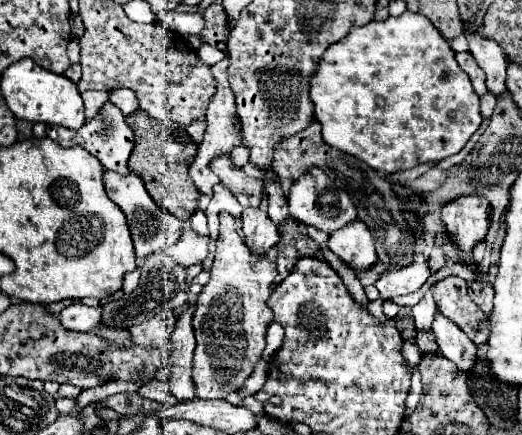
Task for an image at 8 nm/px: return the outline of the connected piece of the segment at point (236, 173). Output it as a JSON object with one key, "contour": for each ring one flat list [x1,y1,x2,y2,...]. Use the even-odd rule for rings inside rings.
{"contour":[[230,154,214,156,210,166,212,166,212,172,220,178,220,184,224,184,244,208,260,206,260,202,262,202,262,180,250,178,250,176,246,176,246,172,242,168,236,168,232,164]]}

